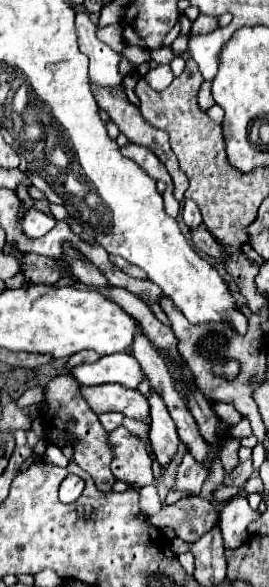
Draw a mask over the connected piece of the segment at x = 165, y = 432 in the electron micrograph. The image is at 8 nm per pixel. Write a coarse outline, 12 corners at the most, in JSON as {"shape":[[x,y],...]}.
{"shape":[[153,391],[149,443],[161,469],[177,453],[177,429]]}

